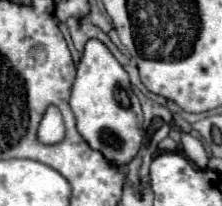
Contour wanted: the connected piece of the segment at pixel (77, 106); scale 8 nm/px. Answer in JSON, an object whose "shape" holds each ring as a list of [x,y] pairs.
{"shape":[[[96,38],[88,40],[84,46],[78,64],[78,74],[72,84],[70,108],[76,116],[76,128],[82,134],[82,138],[94,150],[100,150],[110,162],[126,166],[136,156],[144,136],[138,96],[130,88],[126,70],[112,56],[106,44],[102,44]]]}

